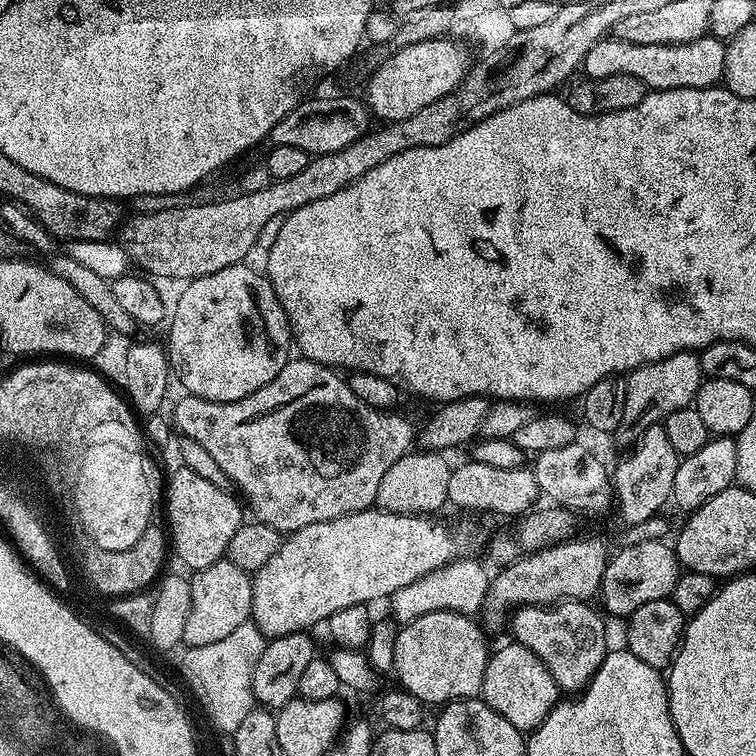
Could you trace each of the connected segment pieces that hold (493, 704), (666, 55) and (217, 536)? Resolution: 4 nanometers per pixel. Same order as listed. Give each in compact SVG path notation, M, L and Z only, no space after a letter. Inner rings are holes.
M515 642L507 643L489 655L480 696L488 703L490 710L502 714L502 718L506 718L510 726L530 734L548 717L550 710L556 707L562 693L550 670L544 665L542 658L534 654L534 650Z
M706 34L689 44L663 44L662 46L634 46L615 38L599 40L586 54L582 72L587 79L614 78L618 74L638 78L645 89L662 88L714 88L724 78L725 41Z
M183 466L177 469L168 480L168 524L172 527L170 544L173 549L176 547L177 558L188 570L199 570L225 559L230 538L234 538L234 530L238 530L242 523L241 501L235 495L232 497L228 488L206 482L206 478L194 474L194 470Z

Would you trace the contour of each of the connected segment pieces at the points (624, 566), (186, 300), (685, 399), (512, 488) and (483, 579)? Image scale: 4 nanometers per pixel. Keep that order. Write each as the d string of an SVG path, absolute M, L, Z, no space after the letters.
M651 540L624 544L621 549L617 556L615 553L609 559L602 574L598 600L604 603L603 611L609 617L627 618L634 610L638 610L638 606L646 606L646 602L669 599L682 571L680 561L676 559L675 547L664 540Z
M247 263L226 266L214 274L206 274L183 285L176 309L171 309L166 339L166 351L171 371L180 379L183 391L189 396L206 398L210 402L238 402L254 390L262 390L286 366L293 351L292 327L274 294L274 286L263 271L255 272Z
M679 352L670 354L670 358L662 358L658 362L644 364L641 368L627 373L626 376L625 415L623 423L633 424L636 430L643 430L652 424L664 421L674 410L689 407L695 401L704 371L700 365L700 357L695 352Z
M469 459L467 463L460 465L457 463L450 474L448 504L451 507L469 508L472 512L493 512L496 516L518 518L537 503L536 499L541 499L542 493L531 467L498 470L495 466L482 466L482 462L474 459Z
M476 558L452 560L438 570L430 570L430 574L418 578L418 582L410 582L410 586L402 586L402 590L394 593L390 598L393 612L391 615L401 625L408 624L414 618L422 618L422 614L438 610L450 610L460 612L464 616L475 617L485 607L489 579L490 572L487 572Z

